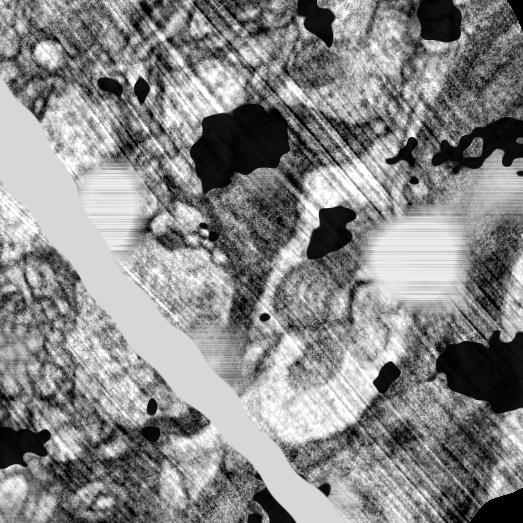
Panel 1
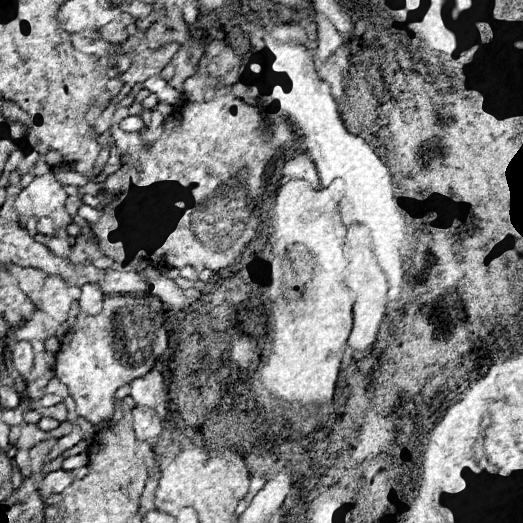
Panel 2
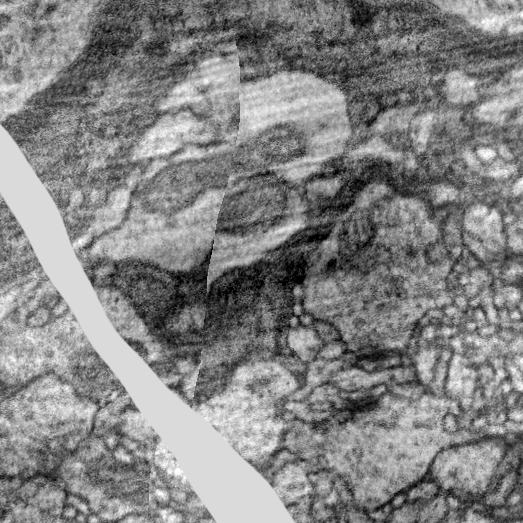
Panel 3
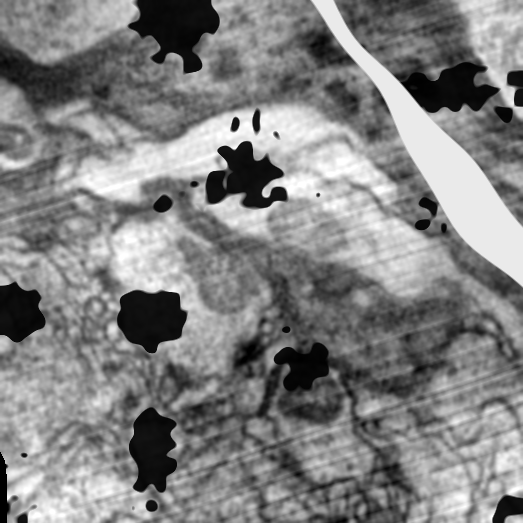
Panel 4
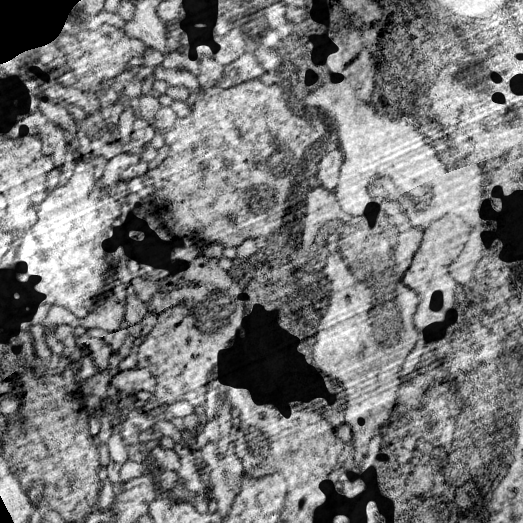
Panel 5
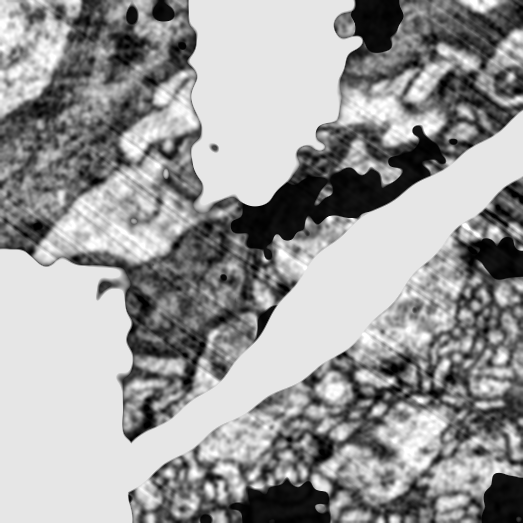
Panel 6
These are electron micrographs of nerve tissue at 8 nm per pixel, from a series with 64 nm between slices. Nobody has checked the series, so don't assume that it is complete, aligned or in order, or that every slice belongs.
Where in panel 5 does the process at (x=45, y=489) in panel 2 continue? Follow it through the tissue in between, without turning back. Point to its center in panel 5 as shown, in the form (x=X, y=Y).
(x=168, y=459)

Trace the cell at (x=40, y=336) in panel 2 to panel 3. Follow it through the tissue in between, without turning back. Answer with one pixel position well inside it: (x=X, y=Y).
(x=289, y=483)

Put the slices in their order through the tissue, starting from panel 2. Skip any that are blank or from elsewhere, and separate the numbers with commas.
2, 4, 6, 5, 1, 3

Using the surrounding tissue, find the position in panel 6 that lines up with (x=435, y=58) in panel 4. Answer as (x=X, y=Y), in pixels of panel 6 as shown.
(x=111, y=26)

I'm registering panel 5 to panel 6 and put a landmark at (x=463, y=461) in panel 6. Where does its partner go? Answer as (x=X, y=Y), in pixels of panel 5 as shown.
(x=30, y=179)

